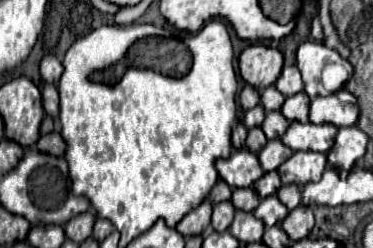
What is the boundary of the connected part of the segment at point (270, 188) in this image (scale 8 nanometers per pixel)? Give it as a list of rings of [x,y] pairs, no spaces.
[[[273,170],[273,172],[267,172],[263,174],[263,178],[259,178],[259,182],[255,182],[255,192],[259,194],[259,198],[267,198],[267,196],[273,196],[279,188],[281,188],[281,180],[279,180],[279,174]]]

